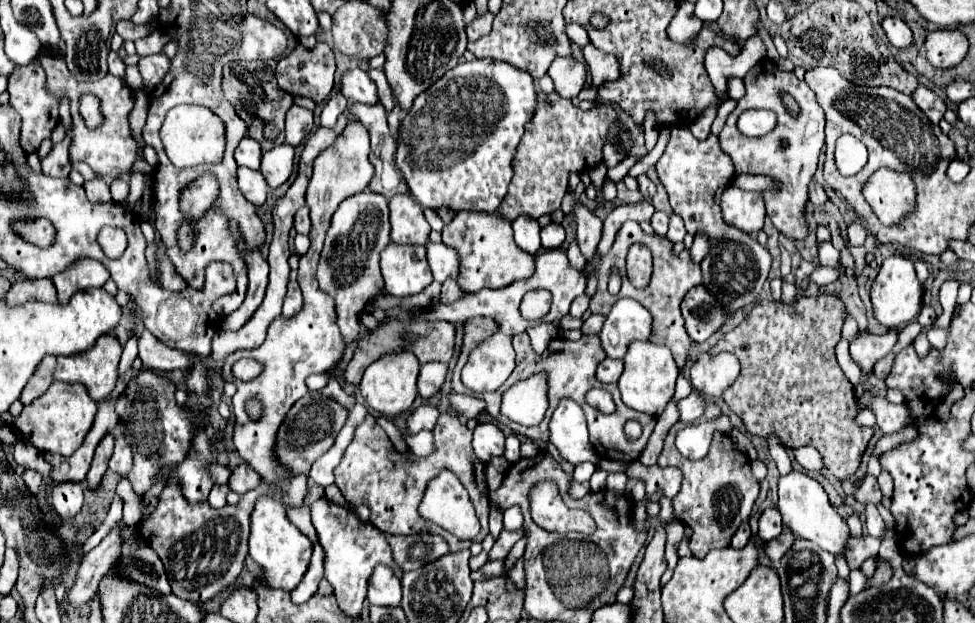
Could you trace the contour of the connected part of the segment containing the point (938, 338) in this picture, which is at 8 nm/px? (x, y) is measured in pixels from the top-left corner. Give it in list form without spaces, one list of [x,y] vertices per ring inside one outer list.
[[[944,328],[931,329],[927,332],[927,338],[932,339],[932,346],[934,348],[944,348],[946,334],[948,334],[948,330],[944,330]]]

